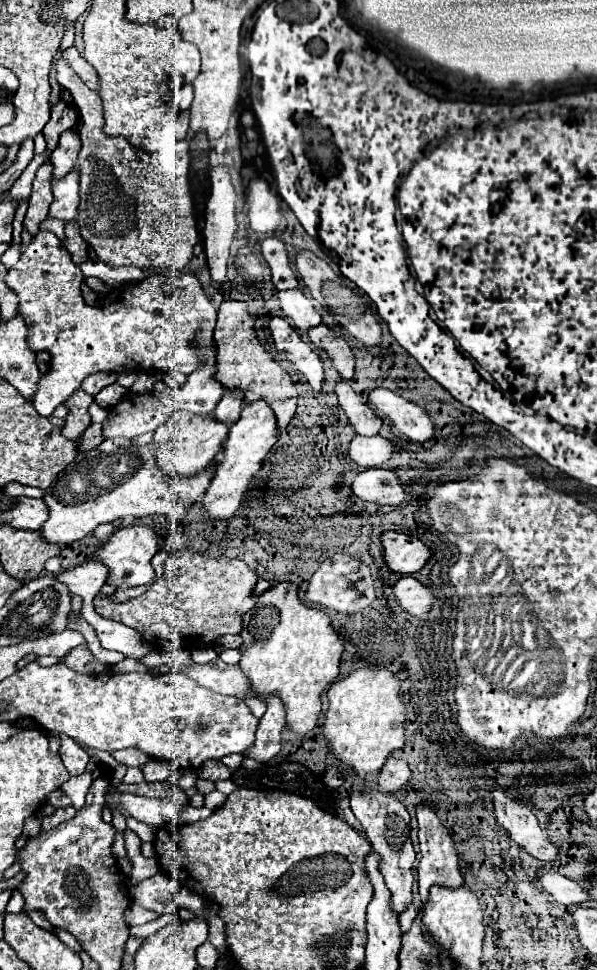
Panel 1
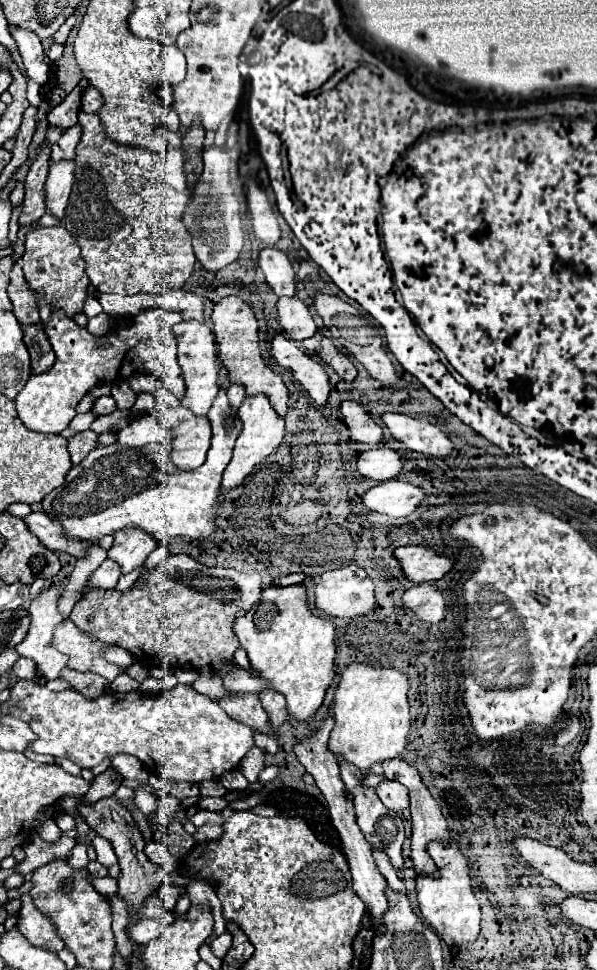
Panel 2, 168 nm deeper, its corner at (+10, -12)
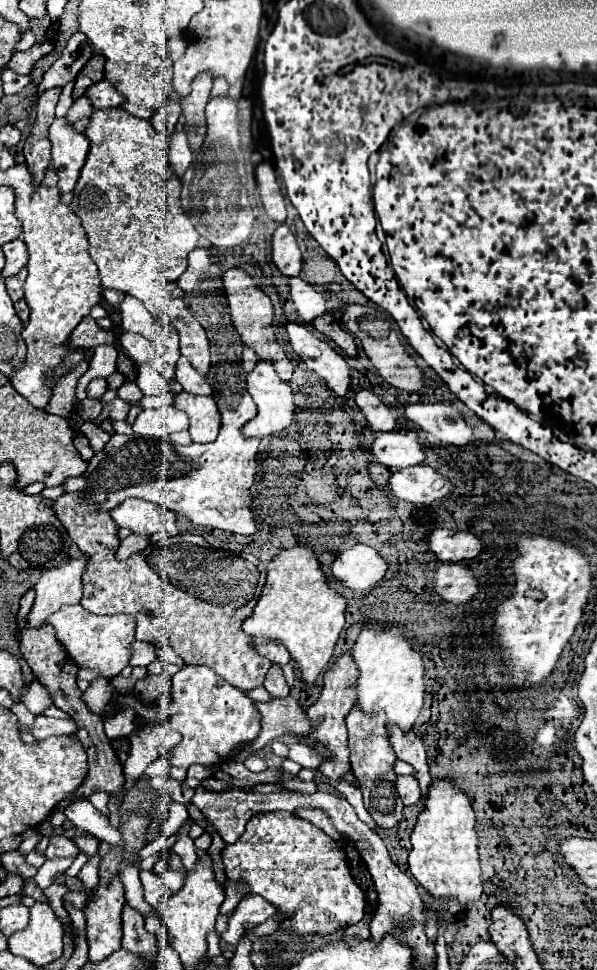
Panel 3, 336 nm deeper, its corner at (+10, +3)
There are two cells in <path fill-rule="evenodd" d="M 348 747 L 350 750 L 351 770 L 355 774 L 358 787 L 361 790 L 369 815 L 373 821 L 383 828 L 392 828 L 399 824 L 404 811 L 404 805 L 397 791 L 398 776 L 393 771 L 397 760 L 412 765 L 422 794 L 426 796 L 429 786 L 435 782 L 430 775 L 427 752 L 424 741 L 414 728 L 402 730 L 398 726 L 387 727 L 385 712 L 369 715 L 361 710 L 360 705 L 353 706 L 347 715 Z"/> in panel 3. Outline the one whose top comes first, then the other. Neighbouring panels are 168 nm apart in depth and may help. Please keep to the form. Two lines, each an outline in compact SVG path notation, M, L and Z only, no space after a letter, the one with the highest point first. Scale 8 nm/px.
M360 705L353 706L347 715L348 747L350 750L351 770L355 774L369 815L383 828L392 828L399 824L404 805L397 791L398 776L393 771L398 757L390 742L390 728L387 727L385 712L369 715Z
M393 726L390 728L390 742L398 759L413 766L415 779L419 783L422 794L426 796L429 786L435 780L430 775L424 741L418 737L414 728L402 730L398 726Z

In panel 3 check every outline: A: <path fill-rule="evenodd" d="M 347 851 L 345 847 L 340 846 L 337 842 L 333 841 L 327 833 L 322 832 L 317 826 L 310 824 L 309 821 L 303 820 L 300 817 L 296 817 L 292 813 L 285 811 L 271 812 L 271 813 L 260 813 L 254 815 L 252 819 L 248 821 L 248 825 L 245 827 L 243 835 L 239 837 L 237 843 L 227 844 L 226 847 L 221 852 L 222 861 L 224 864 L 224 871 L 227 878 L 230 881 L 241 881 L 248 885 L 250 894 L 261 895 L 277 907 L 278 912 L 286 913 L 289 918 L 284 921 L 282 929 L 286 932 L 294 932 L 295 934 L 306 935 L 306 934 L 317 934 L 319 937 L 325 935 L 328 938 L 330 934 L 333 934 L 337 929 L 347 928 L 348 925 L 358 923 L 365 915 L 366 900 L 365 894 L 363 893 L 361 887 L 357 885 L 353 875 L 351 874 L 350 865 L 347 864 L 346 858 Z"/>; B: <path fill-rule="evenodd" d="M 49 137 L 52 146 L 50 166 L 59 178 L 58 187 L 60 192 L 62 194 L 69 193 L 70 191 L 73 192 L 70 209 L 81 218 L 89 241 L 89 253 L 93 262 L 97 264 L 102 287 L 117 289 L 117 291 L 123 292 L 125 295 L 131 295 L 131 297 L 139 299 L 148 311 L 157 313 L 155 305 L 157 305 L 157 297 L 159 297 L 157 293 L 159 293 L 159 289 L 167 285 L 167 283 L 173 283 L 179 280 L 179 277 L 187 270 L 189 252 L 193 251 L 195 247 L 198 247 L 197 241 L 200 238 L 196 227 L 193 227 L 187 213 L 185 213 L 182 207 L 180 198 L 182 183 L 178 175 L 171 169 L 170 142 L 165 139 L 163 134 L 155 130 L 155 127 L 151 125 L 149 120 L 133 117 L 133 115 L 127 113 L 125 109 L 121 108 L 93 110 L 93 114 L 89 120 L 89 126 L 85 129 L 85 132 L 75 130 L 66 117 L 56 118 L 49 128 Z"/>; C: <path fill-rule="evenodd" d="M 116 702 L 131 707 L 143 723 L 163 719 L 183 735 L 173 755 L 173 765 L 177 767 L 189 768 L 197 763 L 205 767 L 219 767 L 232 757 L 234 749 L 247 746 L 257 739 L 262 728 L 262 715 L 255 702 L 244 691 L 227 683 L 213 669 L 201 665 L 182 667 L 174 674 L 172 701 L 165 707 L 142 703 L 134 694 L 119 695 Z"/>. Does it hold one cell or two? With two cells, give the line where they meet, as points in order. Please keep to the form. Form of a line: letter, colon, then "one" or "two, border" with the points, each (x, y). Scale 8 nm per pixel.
A: one
B: two, border (85, 132), (84, 134), (89, 142), (88, 153), (72, 191)
C: one

